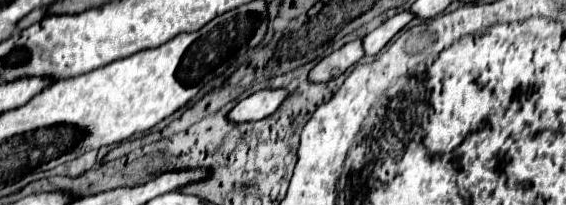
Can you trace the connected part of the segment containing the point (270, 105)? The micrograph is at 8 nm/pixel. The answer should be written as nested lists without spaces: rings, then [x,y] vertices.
[[[275,88],[275,90],[259,90],[245,100],[241,100],[231,112],[231,122],[253,122],[263,120],[275,112],[283,104],[283,100],[289,96],[287,88]]]

